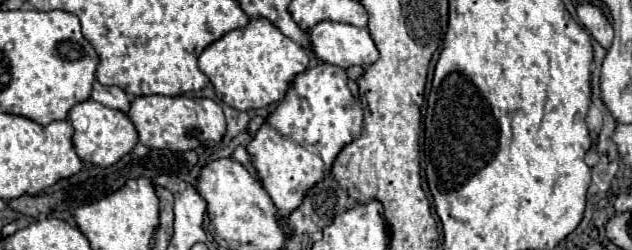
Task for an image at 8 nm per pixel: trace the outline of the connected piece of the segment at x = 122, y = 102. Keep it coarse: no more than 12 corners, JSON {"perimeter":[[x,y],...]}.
{"perimeter":[[93,82],[91,98],[127,112],[129,98],[121,88]]}

